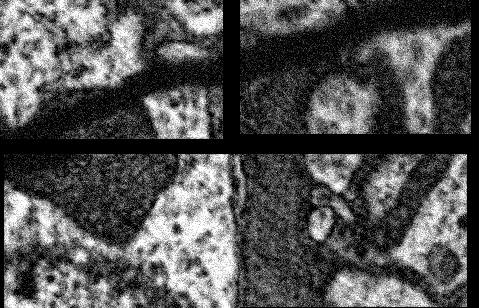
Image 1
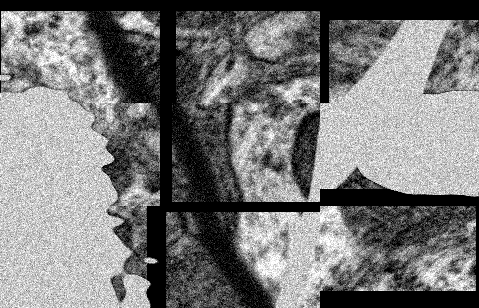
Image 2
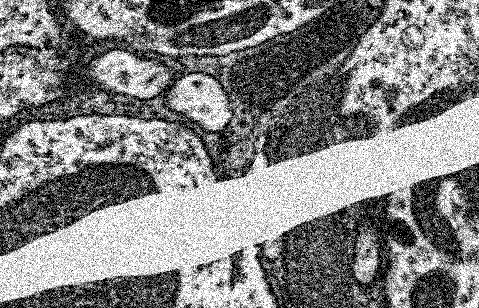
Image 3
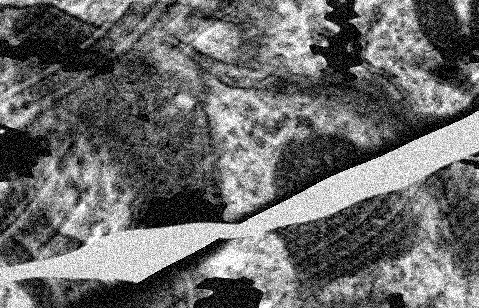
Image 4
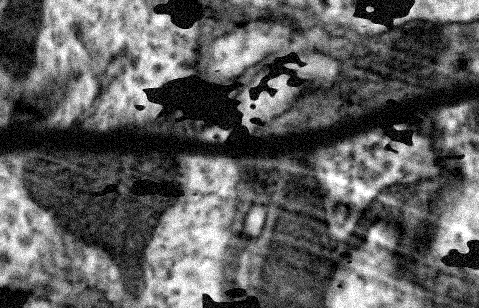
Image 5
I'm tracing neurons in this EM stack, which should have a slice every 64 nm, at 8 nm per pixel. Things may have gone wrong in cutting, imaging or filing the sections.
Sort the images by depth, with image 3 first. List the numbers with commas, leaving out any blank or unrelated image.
3, 2, 1, 4, 5

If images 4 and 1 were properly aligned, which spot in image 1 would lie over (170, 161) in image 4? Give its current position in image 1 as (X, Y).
(256, 91)

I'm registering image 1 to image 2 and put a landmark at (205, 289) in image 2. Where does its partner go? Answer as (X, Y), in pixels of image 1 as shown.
(300, 293)

